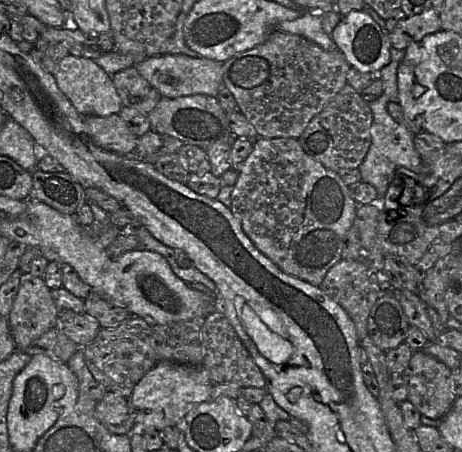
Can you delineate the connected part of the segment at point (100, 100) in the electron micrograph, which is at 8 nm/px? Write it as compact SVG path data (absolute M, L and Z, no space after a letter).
M69 54L59 62L54 77L58 88L82 116L119 114L123 106L112 77L97 65L93 59Z

